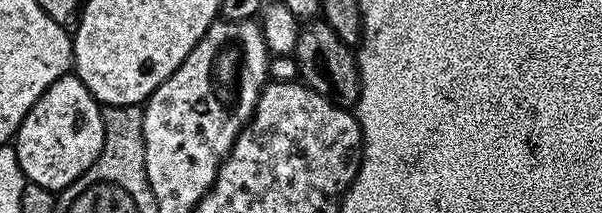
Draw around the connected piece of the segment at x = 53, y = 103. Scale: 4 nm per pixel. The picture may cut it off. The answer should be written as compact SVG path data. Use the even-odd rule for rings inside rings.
M76 75L56 79L24 115L16 134L18 162L27 182L53 191L67 189L100 155L104 147L103 106Z

